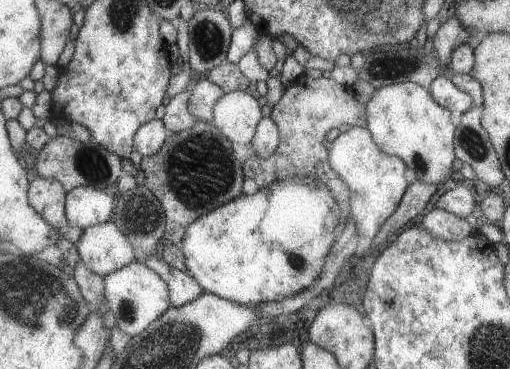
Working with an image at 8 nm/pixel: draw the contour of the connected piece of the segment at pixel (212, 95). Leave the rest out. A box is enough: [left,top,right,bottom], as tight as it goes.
[187,76,222,121]

